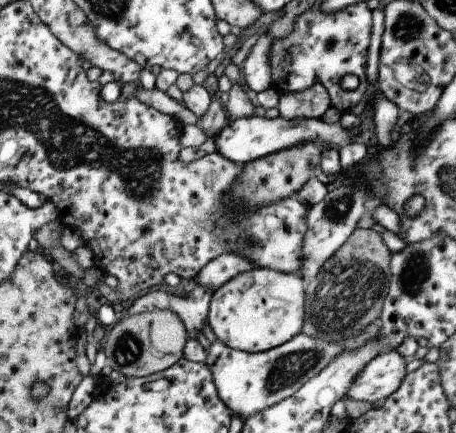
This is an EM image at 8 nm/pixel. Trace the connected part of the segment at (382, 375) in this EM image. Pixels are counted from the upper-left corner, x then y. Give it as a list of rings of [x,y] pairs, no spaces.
[[[391,350],[375,357],[365,369],[353,379],[346,397],[355,401],[374,403],[387,399],[407,379],[407,360],[397,350]]]

